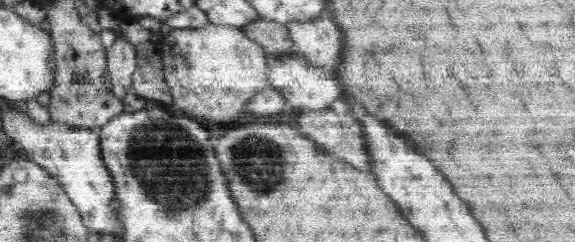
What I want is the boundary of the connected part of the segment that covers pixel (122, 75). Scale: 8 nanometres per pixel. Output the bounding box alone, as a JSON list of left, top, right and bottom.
[107,36,137,86]

